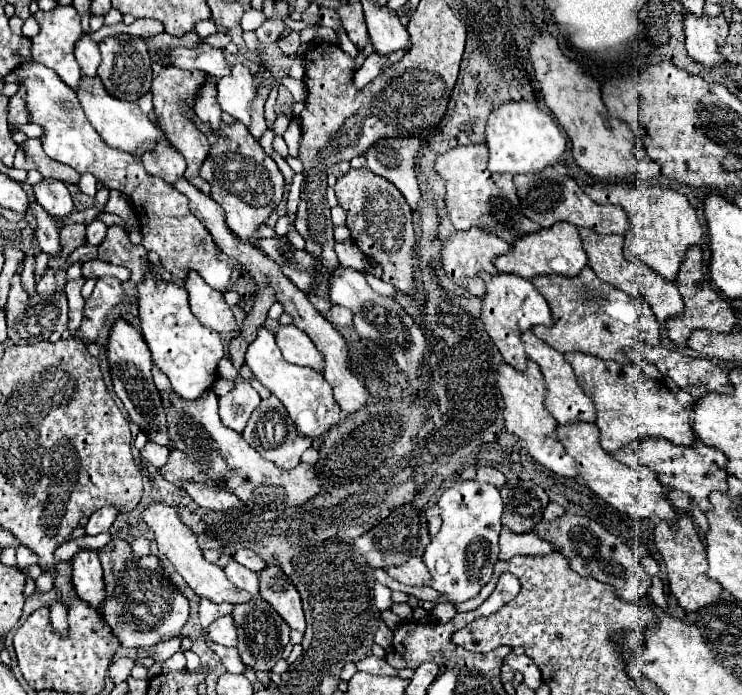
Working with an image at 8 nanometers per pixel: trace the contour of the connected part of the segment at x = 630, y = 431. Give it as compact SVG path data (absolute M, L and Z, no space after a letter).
M564 353L572 365L582 391L592 399L596 407L596 425L600 429L600 447L608 453L618 451L628 441L638 437L664 437L676 445L690 445L694 441L692 419L694 419L694 397L686 395L672 379L666 379L658 369L652 379L646 377L638 365L620 365L616 361L604 361L584 353Z

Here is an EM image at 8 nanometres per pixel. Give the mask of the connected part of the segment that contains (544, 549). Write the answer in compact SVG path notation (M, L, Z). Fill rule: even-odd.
M502 525L500 533L500 555L498 559L510 559L514 555L546 555L550 553L550 543L538 539L534 533L512 533Z

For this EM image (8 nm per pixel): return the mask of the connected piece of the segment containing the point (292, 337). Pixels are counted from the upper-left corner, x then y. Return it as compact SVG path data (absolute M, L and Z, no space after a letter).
M280 325L278 333L276 333L276 343L282 349L282 355L288 363L310 367L310 369L322 373L322 369L324 369L322 353L314 347L314 343L302 331L298 331L298 327Z

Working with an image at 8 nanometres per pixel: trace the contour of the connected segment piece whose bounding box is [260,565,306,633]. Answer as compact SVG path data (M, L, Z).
M270 565L262 575L260 575L260 595L266 599L278 615L296 631L304 633L306 621L302 613L302 603L296 587L286 579L284 571L276 565Z

